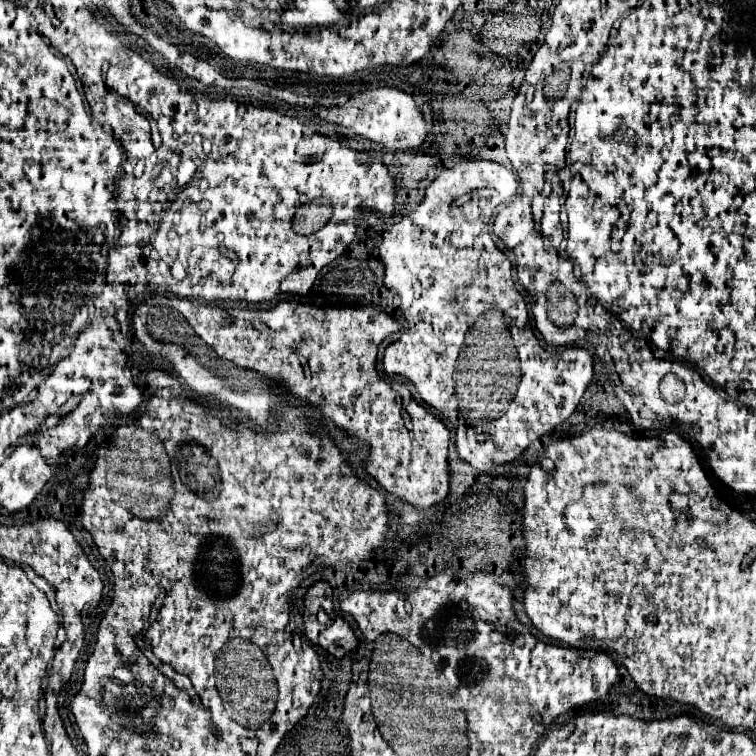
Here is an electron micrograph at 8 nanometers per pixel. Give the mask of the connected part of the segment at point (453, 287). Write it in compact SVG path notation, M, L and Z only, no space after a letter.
M497 161L457 163L443 169L425 189L415 211L403 215L401 221L387 231L381 231L379 245L379 257L385 267L383 285L397 291L407 321L401 339L385 349L383 369L387 375L409 379L421 399L451 423L459 459L479 471L489 471L493 465L513 461L531 443L553 431L577 409L593 379L593 359L587 349L567 347L563 351L547 351L539 345L529 325L532 303L527 301L535 301L538 294L529 277L525 276L525 289L521 285L516 277L517 261L513 253L493 232L496 216L518 193L518 187L517 173Z

